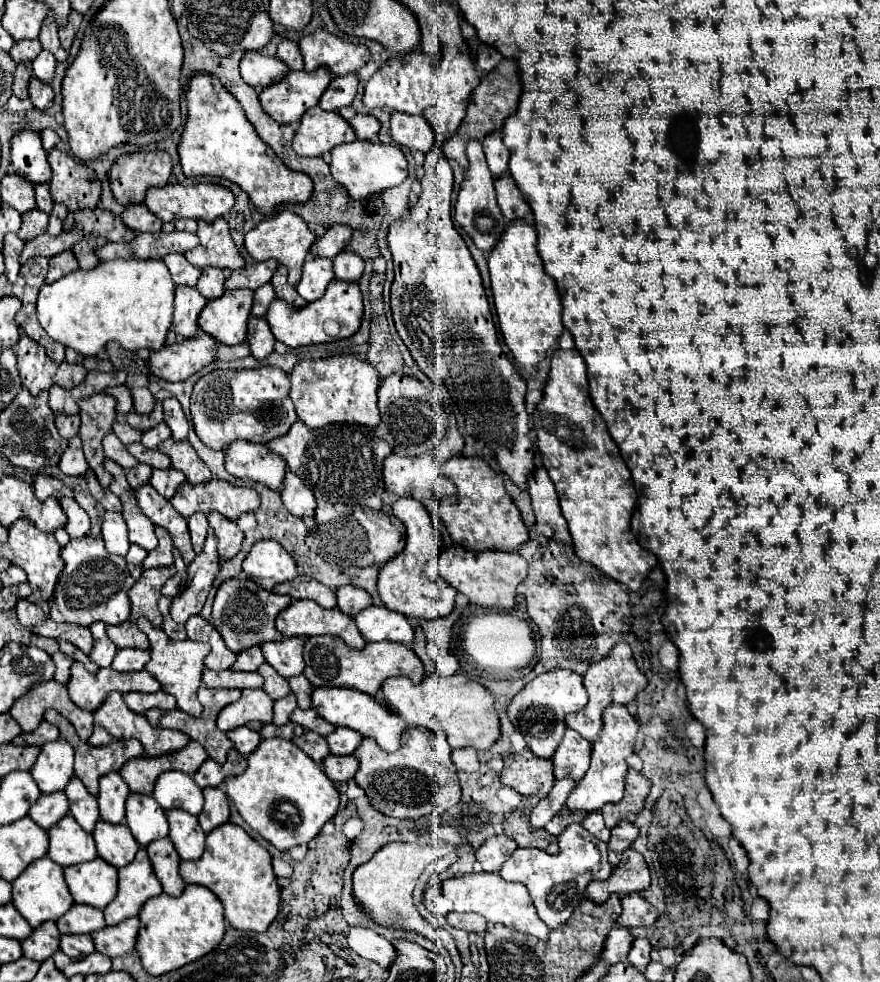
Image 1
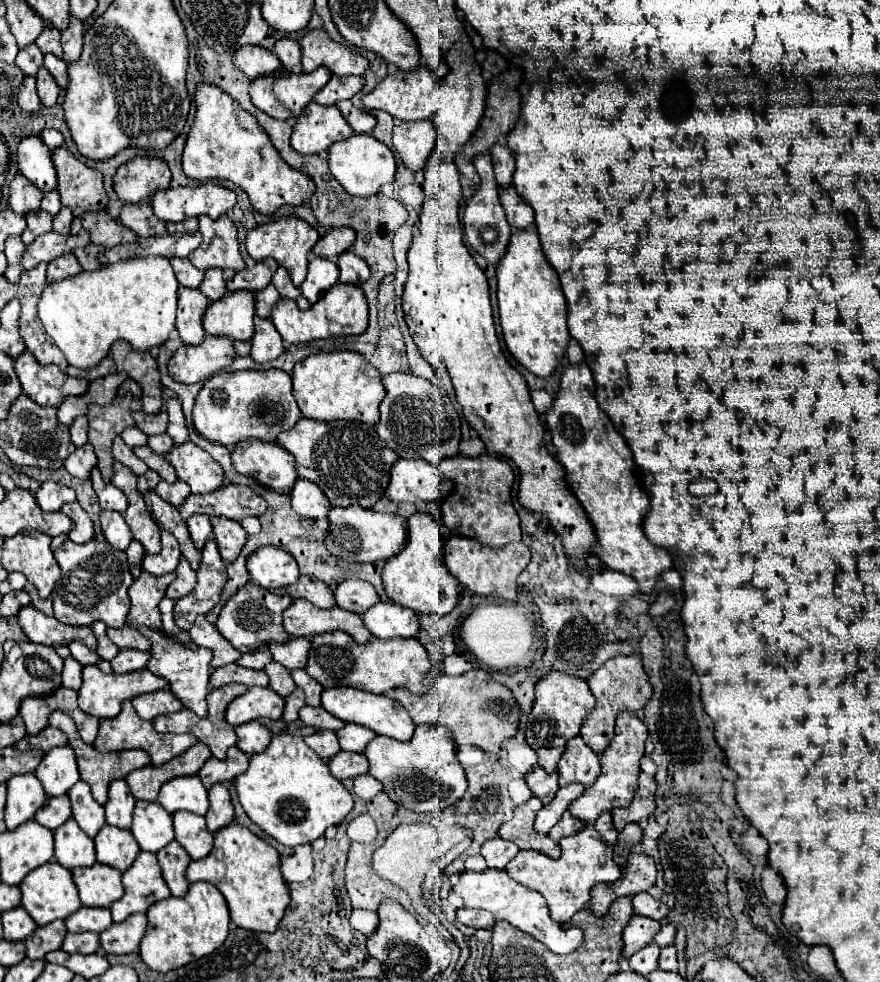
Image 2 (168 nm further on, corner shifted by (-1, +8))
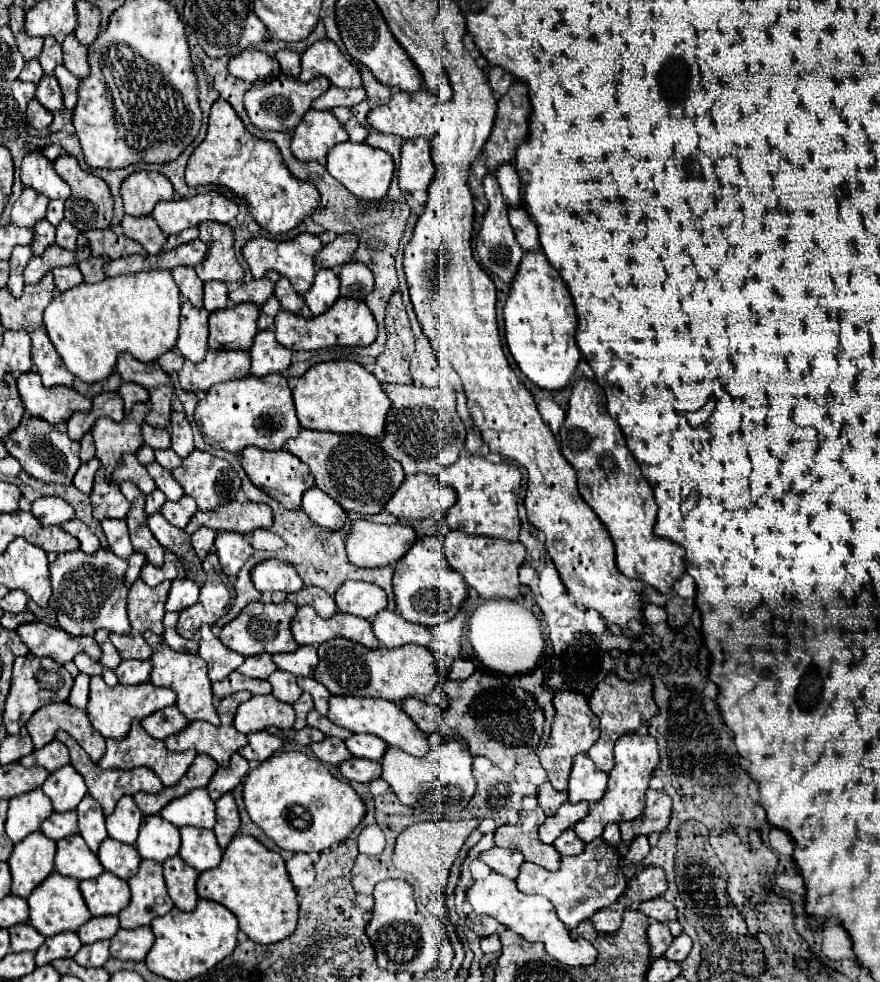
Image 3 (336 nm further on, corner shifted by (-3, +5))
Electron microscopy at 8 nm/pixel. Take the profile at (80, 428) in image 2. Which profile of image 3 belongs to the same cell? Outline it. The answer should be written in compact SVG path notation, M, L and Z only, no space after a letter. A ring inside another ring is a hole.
M87 432L81 440L81 462L89 462L91 458L95 458L95 444L91 432Z

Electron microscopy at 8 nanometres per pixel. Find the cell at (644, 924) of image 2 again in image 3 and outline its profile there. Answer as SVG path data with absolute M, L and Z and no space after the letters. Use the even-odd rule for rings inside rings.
M651 922L647 928L647 936L649 936L649 944L651 944L651 956L659 958L665 954L665 950L669 948L673 936L667 928L667 924L663 922Z

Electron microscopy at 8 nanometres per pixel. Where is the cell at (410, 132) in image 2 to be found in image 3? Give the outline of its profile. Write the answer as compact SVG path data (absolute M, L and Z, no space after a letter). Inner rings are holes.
M427 138L407 140L401 148L401 164L399 164L399 188L403 192L427 190L433 180L433 160L431 160L431 144Z

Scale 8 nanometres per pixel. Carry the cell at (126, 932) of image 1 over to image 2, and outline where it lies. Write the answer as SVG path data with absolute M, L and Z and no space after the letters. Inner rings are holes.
M135 913L121 923L113 923L109 929L99 933L103 953L113 955L127 955L139 949L139 941L145 935L147 917L143 913Z

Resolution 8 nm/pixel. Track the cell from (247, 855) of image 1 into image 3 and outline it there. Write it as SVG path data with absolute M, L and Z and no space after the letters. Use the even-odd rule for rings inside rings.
M237 834L231 840L223 852L221 864L199 876L197 894L199 898L213 900L229 908L237 916L241 930L257 944L275 944L295 932L299 904L295 886L285 870L285 860L251 836Z

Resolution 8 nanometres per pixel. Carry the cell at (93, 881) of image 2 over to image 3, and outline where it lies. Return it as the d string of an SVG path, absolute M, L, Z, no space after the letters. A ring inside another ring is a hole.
M103 872L95 880L83 880L81 894L93 916L117 916L131 900L127 882L111 872Z

